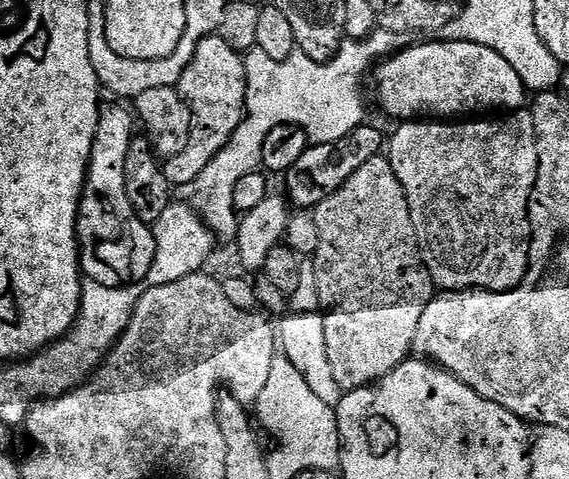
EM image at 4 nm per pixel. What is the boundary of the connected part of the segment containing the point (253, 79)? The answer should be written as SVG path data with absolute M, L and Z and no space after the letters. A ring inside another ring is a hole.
M375 28L362 41L343 40L338 52L328 61L313 61L305 55L291 55L284 61L271 59L257 47L244 57L246 69L246 109L242 121L228 143L200 171L195 181L181 187L185 204L189 205L208 226L219 242L233 242L238 235L240 213L234 209L233 192L244 175L255 172L262 164L261 147L274 127L295 125L302 128L310 145L336 143L363 124L366 105L362 102L362 80L387 57L415 44L412 33L393 33Z

